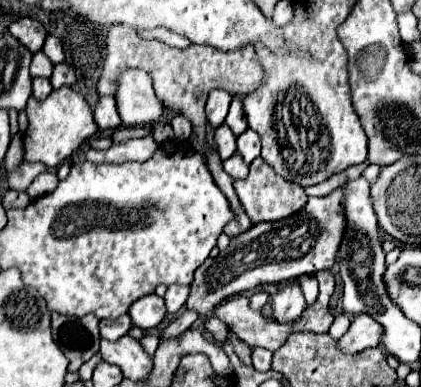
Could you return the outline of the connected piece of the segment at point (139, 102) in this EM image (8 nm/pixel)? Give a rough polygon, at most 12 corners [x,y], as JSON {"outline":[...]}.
{"outline":[[129,69],[115,99],[125,127],[155,125],[165,105],[151,77]]}

